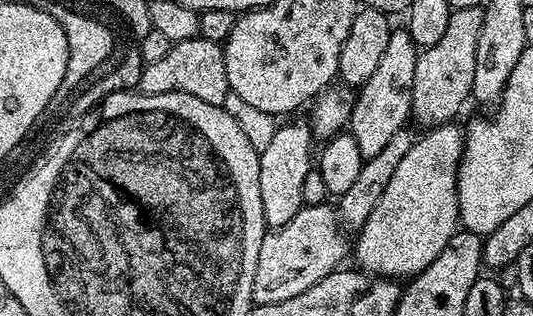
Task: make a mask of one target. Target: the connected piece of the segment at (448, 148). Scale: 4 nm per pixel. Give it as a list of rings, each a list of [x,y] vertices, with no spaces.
[[[458,124],[436,126],[425,131],[426,134],[415,137],[412,148],[400,160],[396,167],[396,173],[392,180],[388,180],[388,188],[384,188],[384,196],[372,208],[368,220],[357,231],[358,243],[353,243],[352,254],[358,257],[357,265],[367,275],[380,278],[392,278],[406,280],[418,274],[440,252],[444,252],[446,245],[452,240],[452,236],[459,229],[460,219],[458,216],[458,164],[462,161],[462,143],[464,141],[463,127]]]

